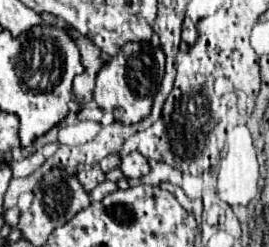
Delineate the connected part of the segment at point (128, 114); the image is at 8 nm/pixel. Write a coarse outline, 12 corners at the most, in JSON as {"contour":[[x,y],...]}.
{"contour":[[125,43],[97,73],[95,101],[137,123],[165,73],[165,53]]}

